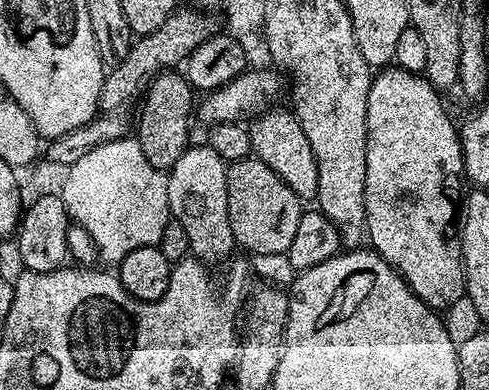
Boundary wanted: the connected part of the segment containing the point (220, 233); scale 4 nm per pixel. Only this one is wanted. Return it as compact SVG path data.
M208 144L190 145L167 171L167 204L172 221L183 224L189 241L189 254L206 263L224 263L235 250L231 220L227 212L227 164Z

